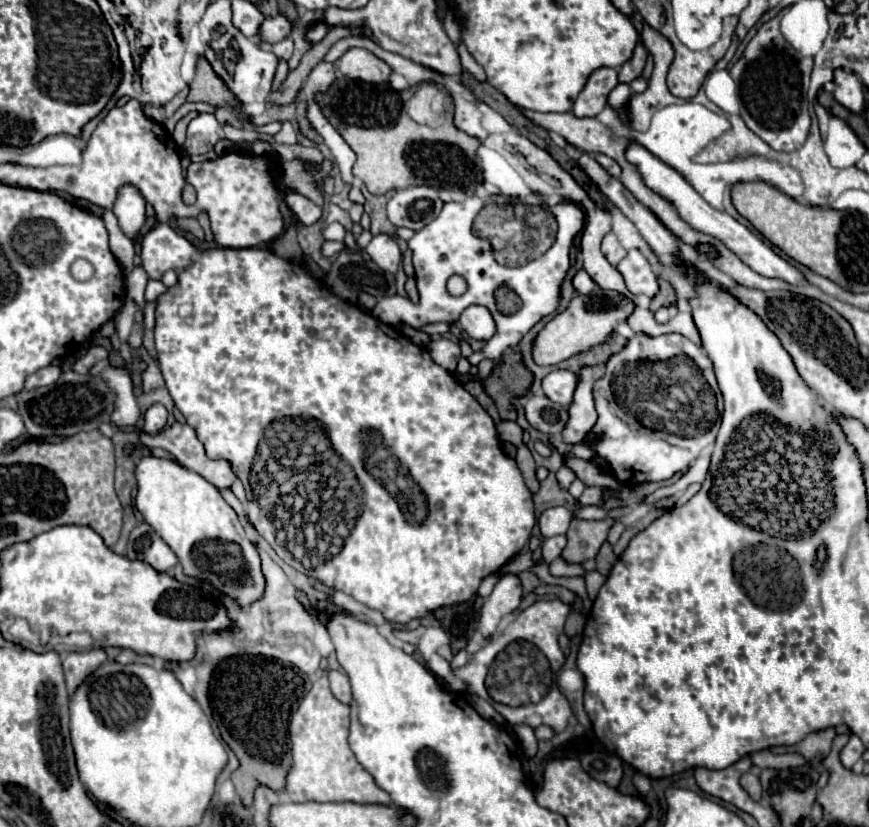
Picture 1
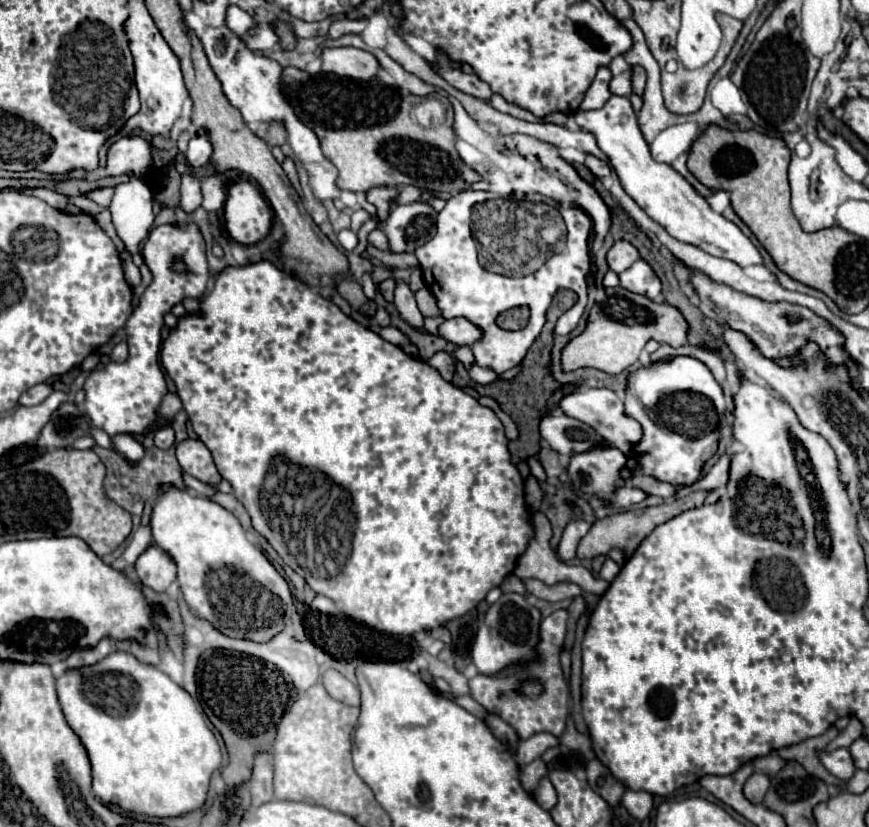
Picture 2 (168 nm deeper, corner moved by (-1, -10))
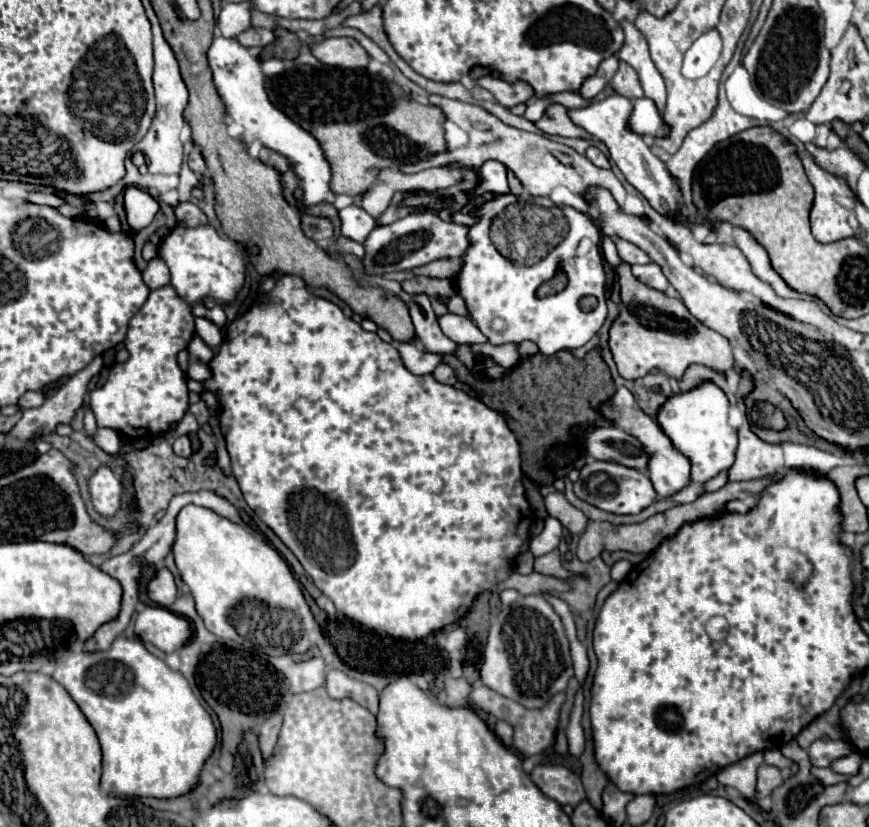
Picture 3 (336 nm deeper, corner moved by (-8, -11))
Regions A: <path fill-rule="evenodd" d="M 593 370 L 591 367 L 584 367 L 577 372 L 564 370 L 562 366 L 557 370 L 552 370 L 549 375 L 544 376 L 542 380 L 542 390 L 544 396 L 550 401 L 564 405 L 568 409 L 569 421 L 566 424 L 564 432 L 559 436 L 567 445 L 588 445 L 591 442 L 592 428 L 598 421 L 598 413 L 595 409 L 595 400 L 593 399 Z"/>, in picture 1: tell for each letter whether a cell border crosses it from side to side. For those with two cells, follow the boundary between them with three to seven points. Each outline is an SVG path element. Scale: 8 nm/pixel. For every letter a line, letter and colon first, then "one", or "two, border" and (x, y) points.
A: two, border (577, 374), (578, 381), (567, 408)

